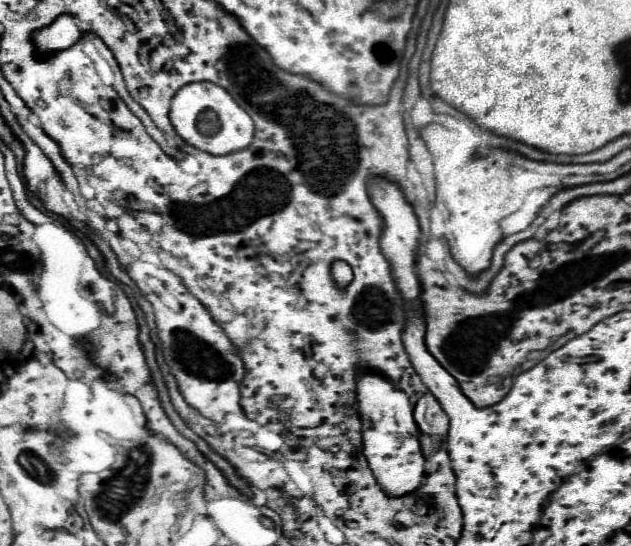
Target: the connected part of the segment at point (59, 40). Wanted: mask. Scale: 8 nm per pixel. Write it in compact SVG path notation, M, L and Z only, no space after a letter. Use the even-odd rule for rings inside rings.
M60 15L54 23L36 31L36 39L32 39L32 43L36 45L36 57L48 57L72 47L80 37L82 31L76 27L74 17Z

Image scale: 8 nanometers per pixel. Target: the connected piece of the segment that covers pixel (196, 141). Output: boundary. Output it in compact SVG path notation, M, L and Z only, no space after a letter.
M190 83L182 87L170 107L170 121L176 133L192 147L210 155L228 155L242 151L252 143L254 123L250 115L230 97L230 93L214 83Z

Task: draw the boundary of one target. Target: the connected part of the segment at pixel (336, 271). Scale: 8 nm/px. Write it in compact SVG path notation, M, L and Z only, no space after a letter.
M338 261L332 265L332 277L336 279L338 285L348 285L352 281L352 269L346 263Z

